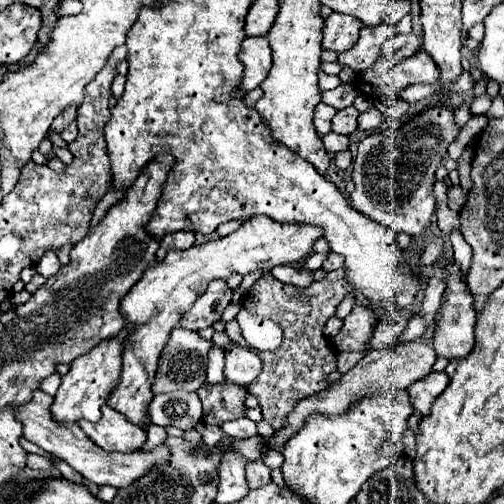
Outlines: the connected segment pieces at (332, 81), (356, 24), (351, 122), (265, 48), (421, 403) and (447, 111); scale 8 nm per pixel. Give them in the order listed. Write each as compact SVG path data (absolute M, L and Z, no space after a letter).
M319 68L319 88L325 92L325 90L333 90L333 88L337 88L341 82L339 82L339 78L337 76L329 76L329 74L325 74L321 68Z
M333 12L323 24L323 48L341 54L353 48L353 44L359 40L359 30L361 22L355 16Z
M349 106L349 108L343 108L343 110L337 110L333 122L331 122L331 130L337 132L337 134L351 134L357 130L357 108Z
M265 36L257 38L245 38L243 48L239 52L239 60L245 66L243 80L239 84L241 92L249 92L261 84L263 78L267 78L267 72L271 70L271 48Z
M431 372L429 376L411 384L407 392L413 404L413 412L419 412L421 418L427 418L433 400L447 388L447 384L449 384L449 376L445 372Z
M431 106L427 112L419 114L405 126L393 132L375 132L367 136L359 144L357 158L353 162L353 182L355 190L351 192L351 206L369 216L371 220L383 224L395 234L409 234L411 240L423 238L431 224L431 216L435 210L435 196L433 196L433 184L435 184L435 170L441 164L441 160L447 156L447 146L457 138L459 128L453 122L453 110L449 106Z

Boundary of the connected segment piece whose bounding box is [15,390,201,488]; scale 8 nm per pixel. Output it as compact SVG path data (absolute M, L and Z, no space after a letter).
M35 390L33 398L29 402L25 402L21 408L15 408L15 418L23 424L23 436L31 442L35 442L37 446L41 446L45 452L65 460L75 472L79 472L83 478L95 482L97 486L109 484L115 488L125 488L127 484L131 484L131 480L137 480L139 476L147 474L147 470L151 468L161 468L163 464L169 462L169 448L171 446L199 446L201 442L187 442L183 438L175 438L169 436L163 444L159 444L153 452L131 452L131 454L111 454L111 452L103 452L93 440L87 438L87 434L77 426L77 424L63 424L63 422L55 422L51 418L51 404L53 404L53 396Z

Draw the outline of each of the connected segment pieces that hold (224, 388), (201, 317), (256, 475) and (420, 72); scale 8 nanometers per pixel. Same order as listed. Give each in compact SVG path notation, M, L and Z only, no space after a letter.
M223 382L223 384L203 384L197 390L201 402L203 402L203 422L205 424L215 424L221 426L229 420L237 420L245 414L243 404L247 398L247 390L231 384L231 382Z
M211 282L205 290L205 294L201 294L193 306L183 314L181 318L181 326L187 330L201 330L201 328L209 328L213 326L223 310L227 308L227 304L231 302L233 290L227 288L225 282Z
M251 462L251 464L247 464L245 476L247 476L249 488L261 488L267 482L271 482L271 470L263 462Z
M417 50L411 58L393 64L385 56L379 56L375 64L357 76L357 88L367 96L387 96L399 100L401 90L413 84L433 84L439 78L439 68L431 64L431 58Z

